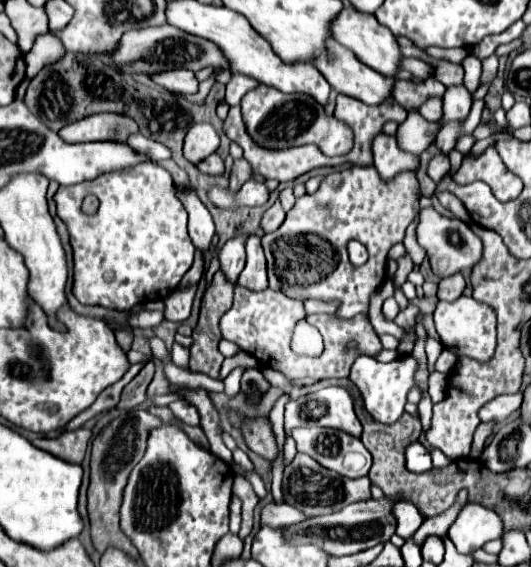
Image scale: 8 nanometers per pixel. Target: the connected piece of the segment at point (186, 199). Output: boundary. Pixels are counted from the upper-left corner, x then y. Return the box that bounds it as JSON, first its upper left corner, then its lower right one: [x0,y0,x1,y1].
[179,191,215,251]

